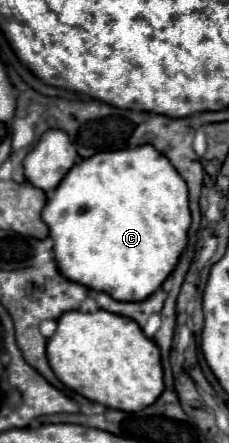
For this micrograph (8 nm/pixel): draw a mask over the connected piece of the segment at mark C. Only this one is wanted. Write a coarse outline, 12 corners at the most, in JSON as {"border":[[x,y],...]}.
{"border":[[153,145],[69,169],[43,219],[69,281],[139,303],[187,247]]}

